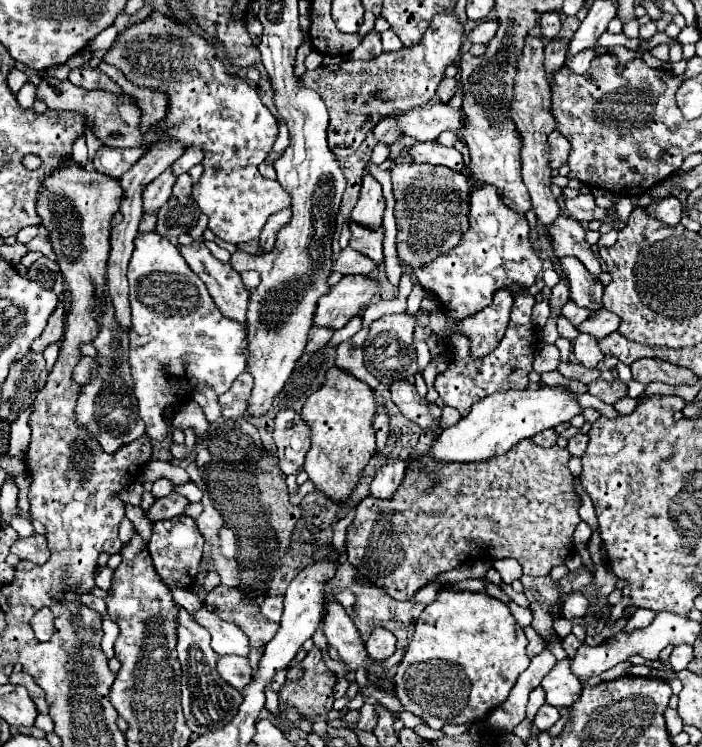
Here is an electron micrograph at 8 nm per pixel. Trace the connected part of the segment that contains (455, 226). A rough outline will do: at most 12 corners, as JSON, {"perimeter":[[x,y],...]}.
{"perimeter":[[394,164],[400,262],[410,270],[468,230],[468,176]]}

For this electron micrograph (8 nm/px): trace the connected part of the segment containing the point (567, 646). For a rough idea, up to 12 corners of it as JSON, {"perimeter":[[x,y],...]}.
{"perimeter":[[574,634],[562,638],[568,658],[574,658],[582,646]]}

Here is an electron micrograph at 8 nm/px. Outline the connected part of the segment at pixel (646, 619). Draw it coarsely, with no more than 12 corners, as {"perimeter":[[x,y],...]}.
{"perimeter":[[638,609],[625,626],[627,632],[644,628],[652,622],[656,612]]}

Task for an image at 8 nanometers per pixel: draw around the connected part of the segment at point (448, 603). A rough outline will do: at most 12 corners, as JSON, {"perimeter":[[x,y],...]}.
{"perimeter":[[444,588],[394,676],[434,730],[484,718],[530,662],[486,592]]}

